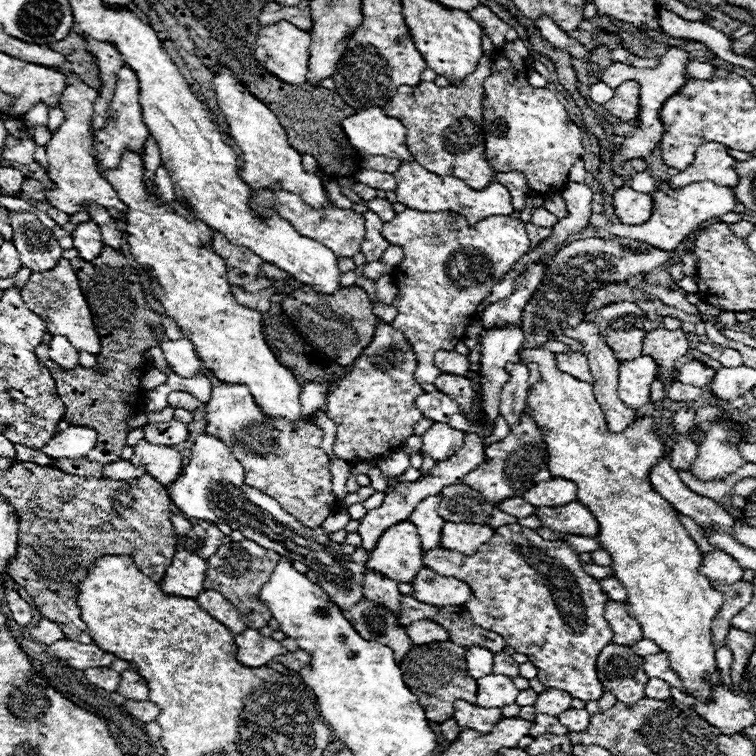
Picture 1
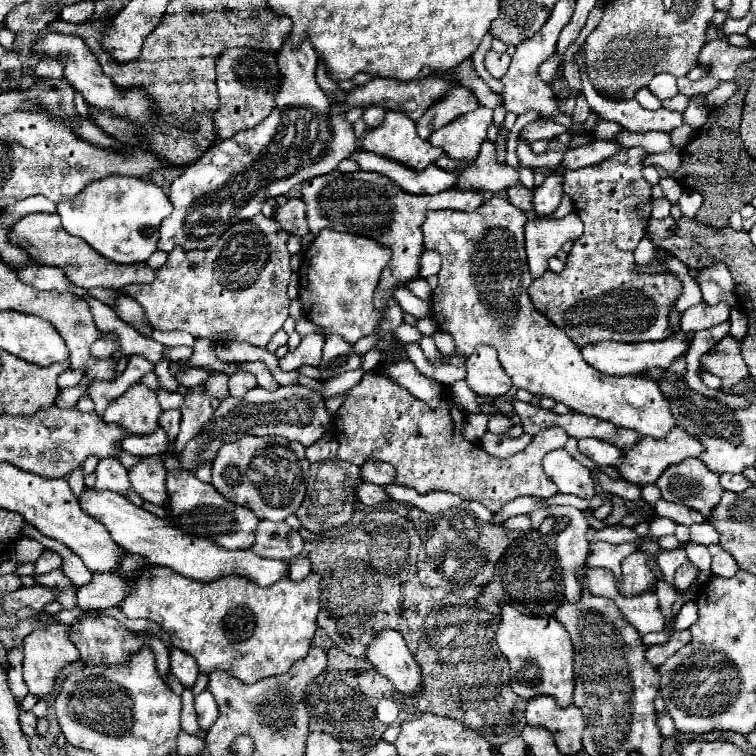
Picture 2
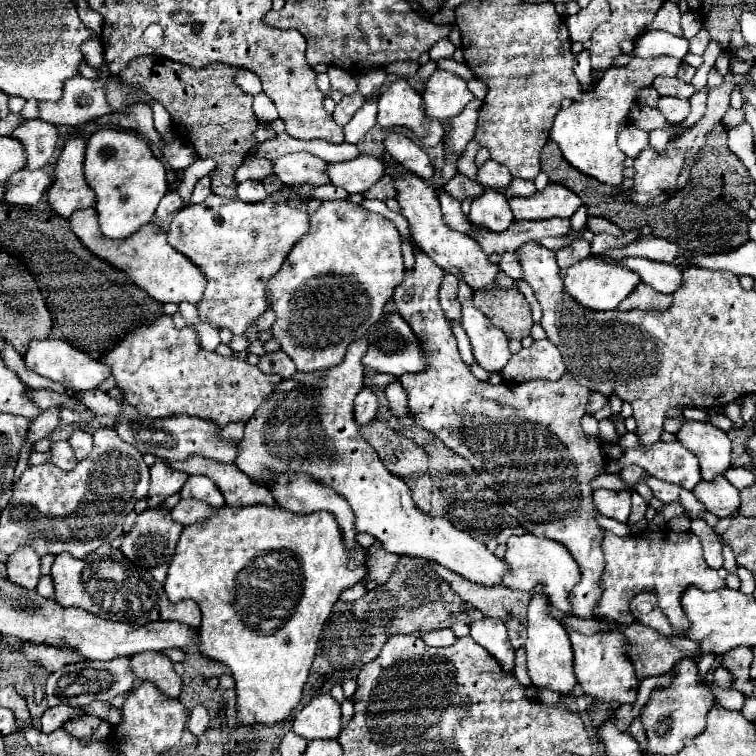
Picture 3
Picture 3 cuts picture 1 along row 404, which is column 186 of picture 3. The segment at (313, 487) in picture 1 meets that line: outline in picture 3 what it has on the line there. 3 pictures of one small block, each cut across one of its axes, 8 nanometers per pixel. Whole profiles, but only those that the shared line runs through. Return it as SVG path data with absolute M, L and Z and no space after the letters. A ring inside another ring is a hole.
M302 184L302 186L284 186L280 192L270 194L262 202L246 204L238 198L222 198L222 196L208 196L200 204L188 204L182 210L174 214L174 220L168 230L168 242L172 248L182 252L192 264L196 264L204 278L206 278L206 290L202 300L198 302L198 314L204 322L210 326L222 330L228 328L232 334L246 334L250 340L258 338L258 328L252 328L252 324L268 310L268 294L266 294L266 282L270 276L274 276L282 262L286 260L288 252L302 240L304 234L310 230L308 220L308 202L312 200L314 186ZM290 192L296 192L302 202L298 208L288 206Z

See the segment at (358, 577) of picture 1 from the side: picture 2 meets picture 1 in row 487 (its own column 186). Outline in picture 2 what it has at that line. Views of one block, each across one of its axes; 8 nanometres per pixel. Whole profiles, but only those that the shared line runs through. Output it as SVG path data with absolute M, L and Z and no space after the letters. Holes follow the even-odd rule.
M290 40L284 42L278 54L282 90L278 92L276 108L256 128L216 142L172 182L170 202L174 212L160 226L158 250L170 252L174 246L202 250L214 246L218 236L234 222L256 216L266 198L288 194L296 184L332 172L350 150L358 148L352 124L346 122L344 114L330 114L330 98L314 80L316 60L318 54L310 40L300 42L296 48Z

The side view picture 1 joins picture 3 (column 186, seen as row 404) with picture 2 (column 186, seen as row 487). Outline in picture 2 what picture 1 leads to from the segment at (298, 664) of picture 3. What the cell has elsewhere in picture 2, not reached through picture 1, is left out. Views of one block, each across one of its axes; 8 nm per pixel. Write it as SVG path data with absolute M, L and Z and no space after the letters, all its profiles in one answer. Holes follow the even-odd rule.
M150 564L136 580L136 590L126 596L122 612L128 618L148 618L160 624L168 632L170 642L180 650L194 656L202 674L222 670L246 684L258 682L262 678L282 674L290 668L292 662L308 654L310 642L318 628L316 616L320 612L322 596L322 576L310 572L304 580L294 582L290 576L280 578L272 586L258 586L244 576L222 576L214 582L200 582L186 578L166 566Z

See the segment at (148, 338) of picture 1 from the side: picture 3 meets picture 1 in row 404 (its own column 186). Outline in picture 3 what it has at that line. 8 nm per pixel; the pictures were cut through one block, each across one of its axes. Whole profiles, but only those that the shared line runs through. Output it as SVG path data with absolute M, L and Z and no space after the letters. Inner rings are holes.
M138 56L120 72L126 82L138 82L138 86L142 86L154 100L162 102L172 116L174 132L188 136L200 158L212 158L220 164L210 172L212 192L218 196L236 196L234 172L250 148L256 146L256 138L252 134L258 126L252 110L254 98L234 84L236 72L238 70L234 70L234 66L218 64L192 68L162 56Z

